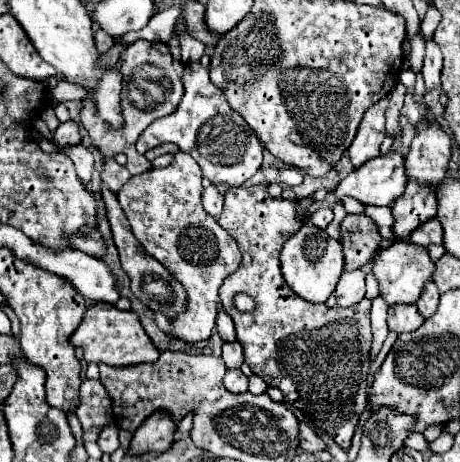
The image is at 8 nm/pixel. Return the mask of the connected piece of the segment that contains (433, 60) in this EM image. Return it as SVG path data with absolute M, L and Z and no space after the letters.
M434 41L426 43L426 57L424 57L424 67L422 67L422 77L426 83L426 89L432 91L440 87L440 71L442 71L442 53L434 45Z

